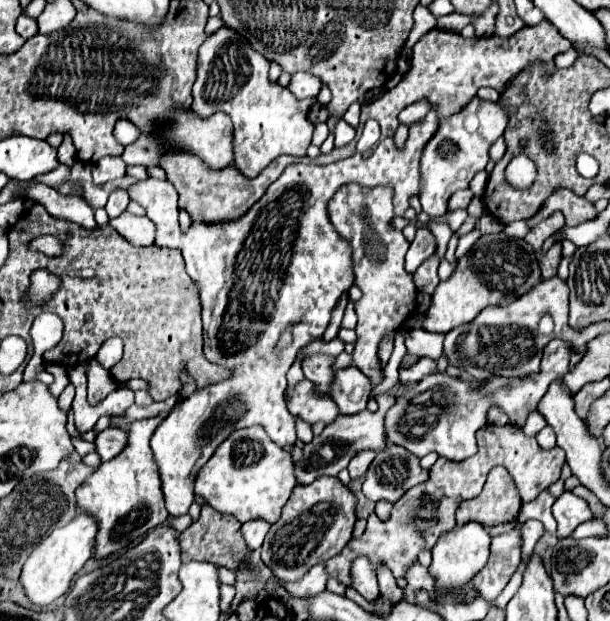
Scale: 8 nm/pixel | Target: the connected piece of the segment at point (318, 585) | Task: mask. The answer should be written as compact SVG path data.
M316 564L314 568L308 570L308 574L295 582L288 582L285 584L286 589L291 596L296 598L303 598L306 596L316 596L318 592L324 592L326 590L326 570L324 570L324 576L322 576L322 566Z

